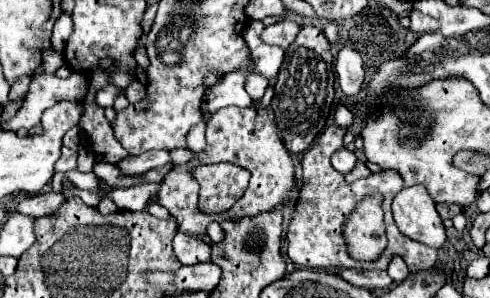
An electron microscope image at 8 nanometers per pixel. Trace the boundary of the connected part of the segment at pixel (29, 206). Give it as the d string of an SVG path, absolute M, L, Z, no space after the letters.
M44 191L44 193L36 193L36 195L20 201L16 211L38 219L38 217L44 217L44 215L54 215L62 207L64 201L66 201L64 195L54 193L54 191Z

